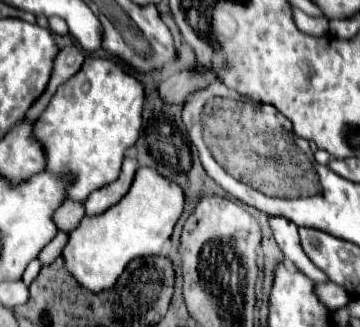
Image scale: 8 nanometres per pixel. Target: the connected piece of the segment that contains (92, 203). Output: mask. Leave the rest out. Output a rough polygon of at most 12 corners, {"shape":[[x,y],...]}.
{"shape":[[125,158],[115,182],[85,200],[89,216],[119,202],[135,178],[139,164]]}

